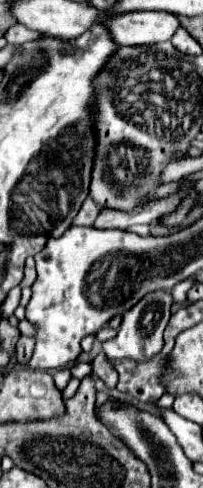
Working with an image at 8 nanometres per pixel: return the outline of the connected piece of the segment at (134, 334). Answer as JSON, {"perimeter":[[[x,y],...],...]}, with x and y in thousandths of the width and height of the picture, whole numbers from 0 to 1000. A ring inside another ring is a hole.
{"perimeter":[[[783,592],[714,605],[675,625],[655,625],[626,641],[606,641],[606,658],[576,691],[507,703],[517,727],[547,736],[626,732],[665,740],[714,740],[764,723],[783,723],[803,711],[803,674],[842,650],[842,625],[852,625],[852,605],[823,592]]]}

